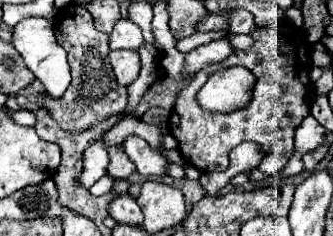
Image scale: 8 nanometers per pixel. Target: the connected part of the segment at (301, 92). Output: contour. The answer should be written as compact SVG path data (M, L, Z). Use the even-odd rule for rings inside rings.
M285 23L257 27L249 35L255 41L253 47L245 51L235 49L235 55L229 55L227 59L223 59L223 63L215 63L195 73L193 79L187 83L187 87L183 87L183 91L175 99L175 107L169 117L171 135L177 139L183 159L203 173L225 171L229 167L231 149L243 141L253 141L261 145L261 151L265 155L269 153L275 153L277 157L291 155L293 133L301 125L301 121L311 113L315 87L309 79L309 71L313 65L309 61L309 51L299 49L303 41L301 43L295 41L297 37L293 29L289 29L289 25ZM233 65L243 65L257 77L257 83L253 87L253 103L249 103L245 109L225 113L225 115L203 111L195 99L199 87L207 81L211 73Z

